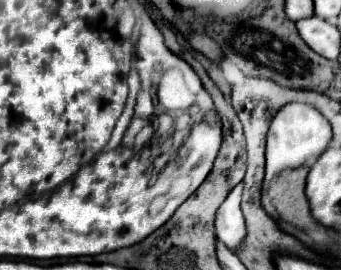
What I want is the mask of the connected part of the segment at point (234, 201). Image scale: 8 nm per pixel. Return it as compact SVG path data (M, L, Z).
M242 182L234 186L226 196L226 200L220 204L220 210L216 210L216 222L214 222L216 238L224 242L230 250L234 250L244 240L244 234L246 234L244 216L240 210L242 188L244 188Z

